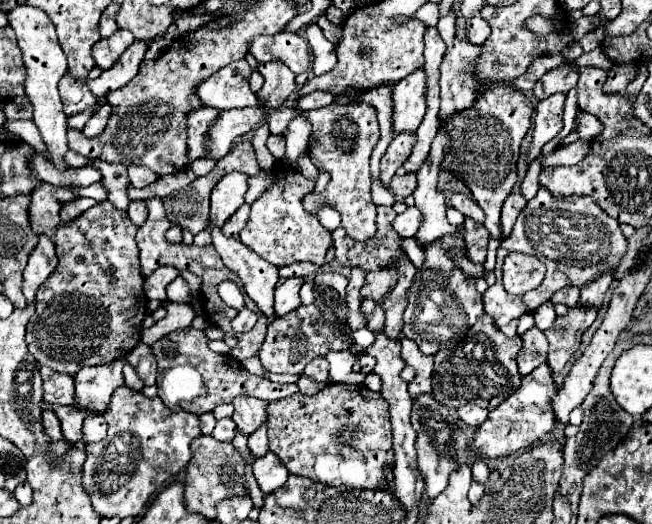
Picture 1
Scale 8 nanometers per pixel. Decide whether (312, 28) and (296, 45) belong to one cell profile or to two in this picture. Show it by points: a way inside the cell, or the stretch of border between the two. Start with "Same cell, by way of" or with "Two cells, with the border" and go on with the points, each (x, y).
Two cells, with the border (305, 37), (305, 39), (307, 39), (307, 41), (309, 42), (309, 47), (311, 48), (314, 57), (311, 75)

